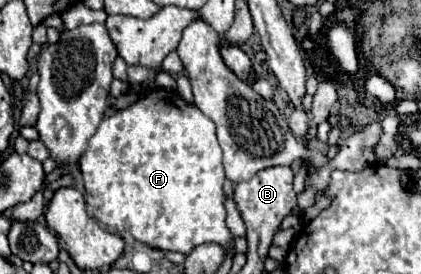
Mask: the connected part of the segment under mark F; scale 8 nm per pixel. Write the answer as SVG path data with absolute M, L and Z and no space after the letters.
M151 84L143 90L137 102L103 118L97 132L91 136L81 158L81 178L87 192L85 202L95 220L119 234L127 232L149 248L189 254L203 242L225 246L233 236L225 226L225 172L221 156L223 152L211 118L207 118L195 104L185 102L175 90Z

